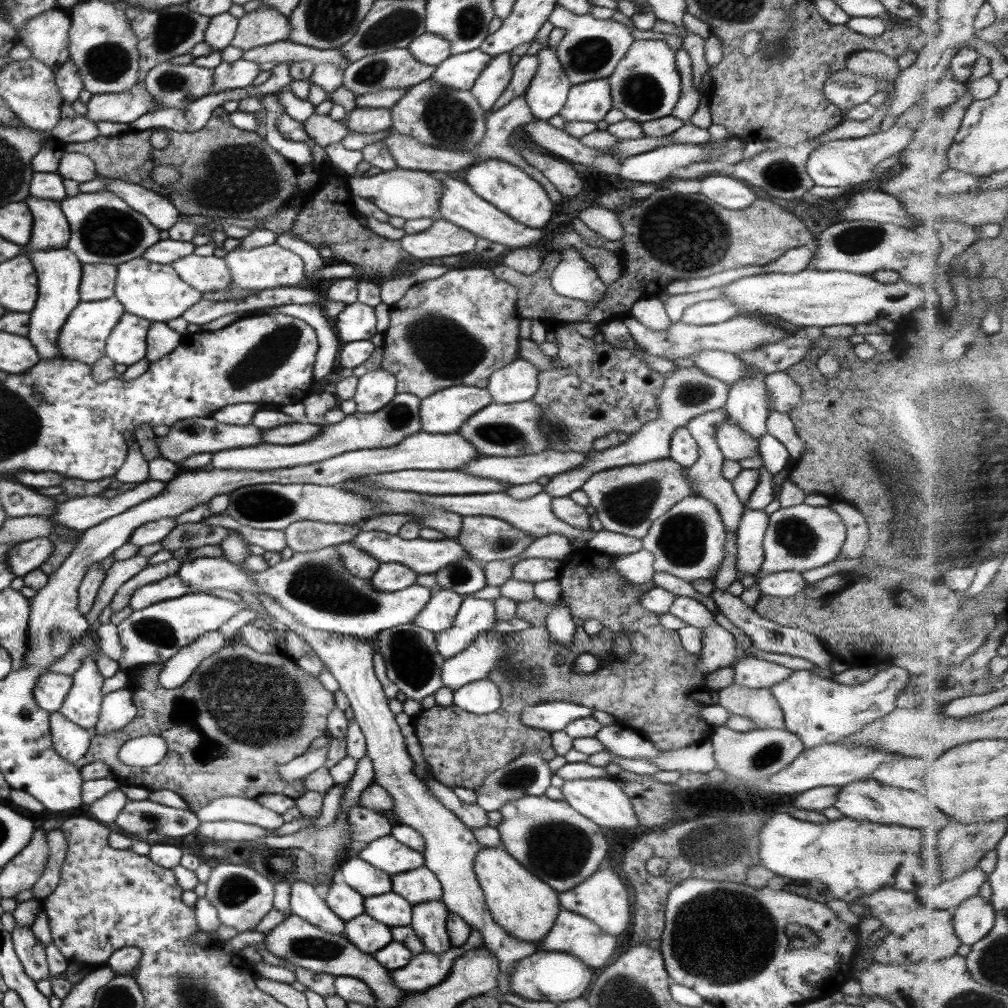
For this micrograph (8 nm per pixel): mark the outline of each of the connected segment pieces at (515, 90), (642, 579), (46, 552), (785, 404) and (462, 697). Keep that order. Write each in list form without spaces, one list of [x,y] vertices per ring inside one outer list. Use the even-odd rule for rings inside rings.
[[[526,54],[513,68],[514,75],[512,75],[512,79],[510,79],[510,85],[506,87],[506,91],[502,93],[502,96],[496,99],[496,104],[491,108],[492,112],[502,108],[508,101],[512,101],[514,97],[525,96],[530,81],[532,81],[532,78],[536,75],[538,56],[536,56],[536,54]]]
[[[642,548],[634,554],[618,555],[614,566],[630,583],[640,585],[653,580],[653,562],[654,555]]]
[[[38,537],[14,544],[8,550],[8,566],[16,577],[23,578],[32,570],[39,569],[52,554],[52,541],[48,537]]]
[[[786,371],[766,375],[767,392],[770,393],[769,410],[790,414],[790,409],[798,406],[802,399],[802,390]]]
[[[486,678],[456,690],[453,704],[472,714],[490,714],[501,708],[501,693],[496,684]]]

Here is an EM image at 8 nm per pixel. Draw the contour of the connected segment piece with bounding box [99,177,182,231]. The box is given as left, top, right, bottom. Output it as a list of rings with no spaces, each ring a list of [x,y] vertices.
[[[99,177],[99,180],[104,182],[107,191],[119,196],[130,209],[148,218],[149,223],[160,231],[168,231],[181,220],[181,213],[167,197],[160,196],[141,184],[108,177]]]

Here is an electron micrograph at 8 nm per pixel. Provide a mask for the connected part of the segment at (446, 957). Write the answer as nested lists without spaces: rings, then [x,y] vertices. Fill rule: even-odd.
[[[471,928],[469,938],[462,946],[450,947],[446,953],[440,953],[440,955],[426,951],[413,955],[407,966],[390,971],[392,981],[396,983],[396,987],[409,993],[430,990],[432,986],[438,986],[450,975],[456,958],[460,958],[468,950],[482,947],[483,944],[480,932]]]

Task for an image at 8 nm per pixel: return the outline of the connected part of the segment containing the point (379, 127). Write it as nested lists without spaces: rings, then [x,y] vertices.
[[[354,108],[348,113],[346,126],[350,131],[372,134],[392,128],[390,109]]]

